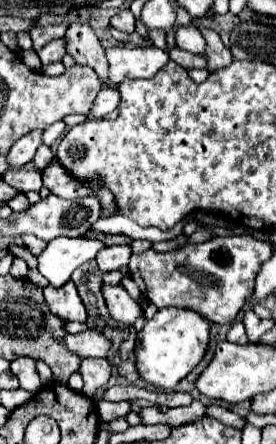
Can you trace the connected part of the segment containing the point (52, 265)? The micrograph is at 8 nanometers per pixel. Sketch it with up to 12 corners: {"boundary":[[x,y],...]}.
{"boundary":[[83,236],[53,238],[39,272],[53,288],[107,244]]}

